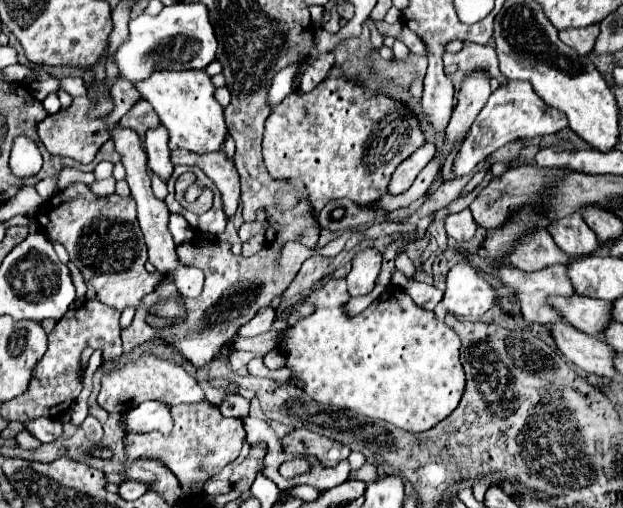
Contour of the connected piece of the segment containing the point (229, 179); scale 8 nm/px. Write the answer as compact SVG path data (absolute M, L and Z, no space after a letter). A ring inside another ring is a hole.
M175 150L171 152L173 164L187 164L187 166L199 166L219 188L223 198L223 212L231 220L235 216L237 204L239 204L239 174L235 170L233 160L227 158L225 150L207 152L207 154L195 154L187 150Z

